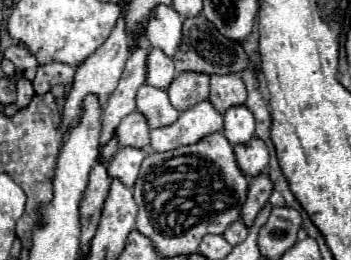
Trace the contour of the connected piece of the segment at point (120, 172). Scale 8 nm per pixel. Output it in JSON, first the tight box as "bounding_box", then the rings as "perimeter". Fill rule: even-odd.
{"bounding_box":[109,147,145,187],"perimeter":[[[123,147],[111,159],[109,175],[113,179],[121,179],[121,183],[125,183],[125,187],[133,187],[137,173],[139,173],[139,165],[143,159],[145,159],[145,153],[141,149]]]}

